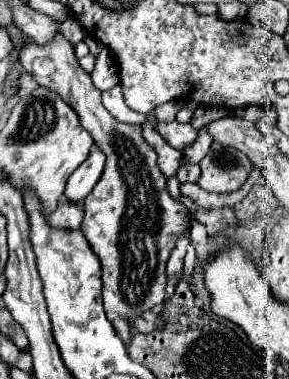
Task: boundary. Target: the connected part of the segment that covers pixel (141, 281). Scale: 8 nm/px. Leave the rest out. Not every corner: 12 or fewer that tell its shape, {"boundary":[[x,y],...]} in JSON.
{"boundary":[[57,29],[23,69],[79,115],[105,169],[81,231],[103,305],[127,319],[165,299],[187,231],[141,125],[117,121]]}

